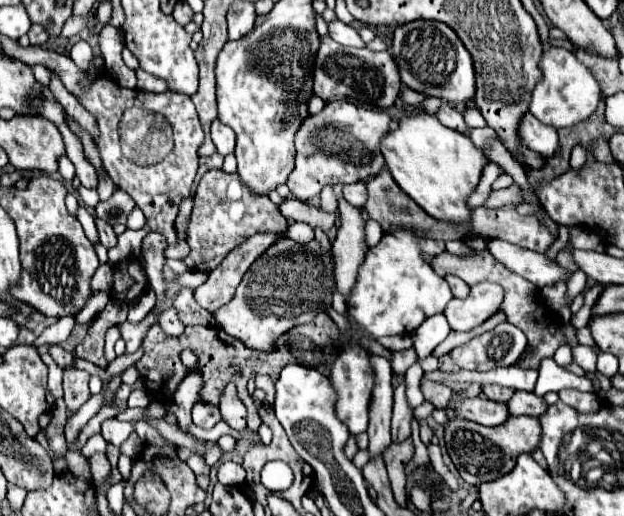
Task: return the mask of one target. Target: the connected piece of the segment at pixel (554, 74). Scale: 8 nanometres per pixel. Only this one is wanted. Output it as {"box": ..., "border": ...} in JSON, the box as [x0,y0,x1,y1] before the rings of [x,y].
{"box":[530,45,604,129],"border":[[[552,45],[546,47],[542,53],[540,71],[542,71],[542,79],[536,83],[532,91],[530,113],[536,119],[540,119],[540,123],[544,125],[562,129],[586,121],[596,111],[598,103],[604,97],[594,73],[584,63],[580,63],[580,59],[568,49],[552,47]]]}

